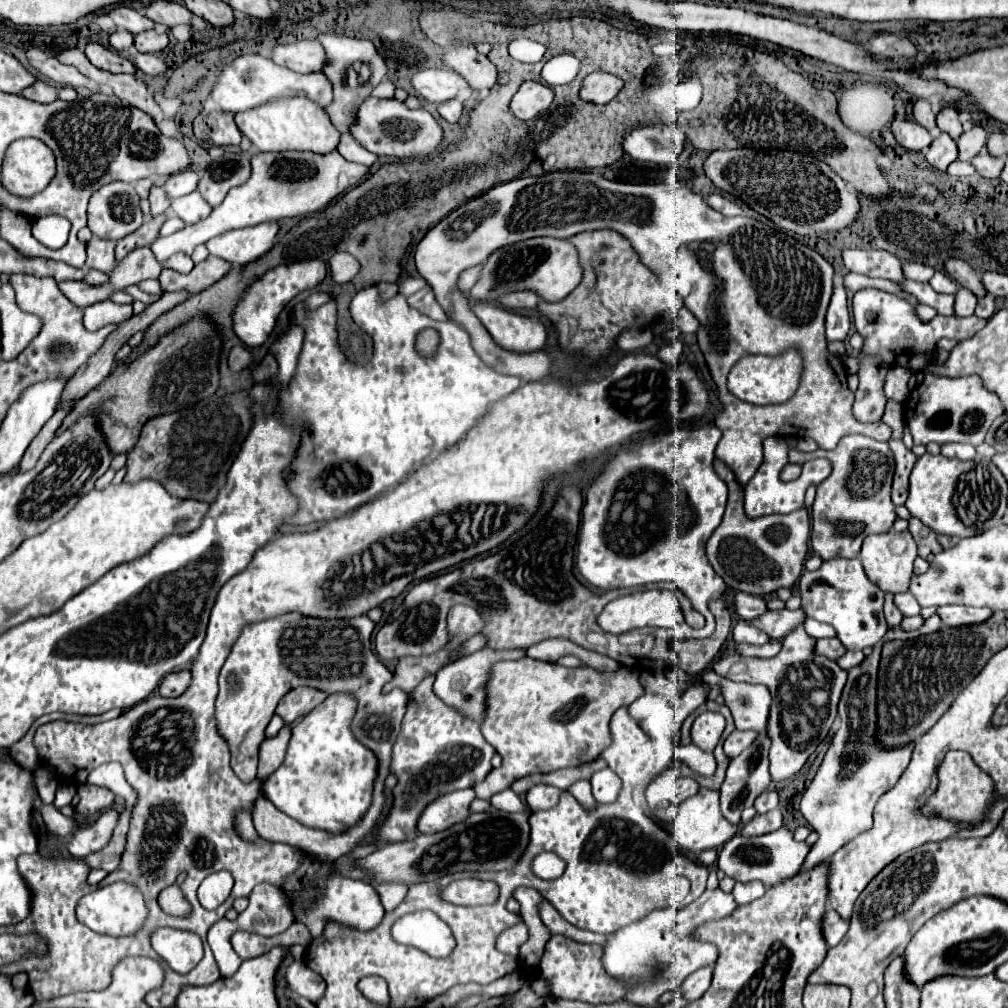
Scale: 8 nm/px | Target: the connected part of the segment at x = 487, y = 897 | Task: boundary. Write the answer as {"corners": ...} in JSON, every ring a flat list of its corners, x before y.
{"corners":[[477,878,455,880,441,890,441,900,459,906,481,906,493,904,497,900,497,884,483,882]]}

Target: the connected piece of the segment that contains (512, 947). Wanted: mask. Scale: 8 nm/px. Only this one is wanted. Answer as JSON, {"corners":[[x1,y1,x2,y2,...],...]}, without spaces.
{"corners":[[520,922,515,926,505,929,497,938,497,948,503,954,519,958,519,946,525,944,529,938,527,926]]}

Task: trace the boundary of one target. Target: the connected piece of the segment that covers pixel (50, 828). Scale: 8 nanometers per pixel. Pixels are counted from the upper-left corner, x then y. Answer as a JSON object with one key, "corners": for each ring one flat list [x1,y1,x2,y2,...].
{"corners":[[39,796,33,804,35,804,35,810,39,810,39,814,43,816,43,822,45,822,45,828,49,834,55,834,59,838,67,838,67,836,71,836,71,832,75,832,75,828,77,828,75,818,67,818,55,806,43,804]]}

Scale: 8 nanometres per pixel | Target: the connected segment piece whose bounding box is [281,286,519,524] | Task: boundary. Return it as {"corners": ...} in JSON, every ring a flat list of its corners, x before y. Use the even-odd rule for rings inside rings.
{"corners":[[369,286,369,288,363,288,361,292,355,294,355,298,351,300,351,316,355,320,355,324,367,332,368,336,371,336,373,341,373,355,371,362,367,364,353,364,353,362,347,362,347,358,343,356,343,352,339,350,339,342,337,342,337,330,335,330,335,320,337,320,337,310,335,310,335,302,327,302,323,306,319,306,317,310,313,312,305,312,303,306,295,306,295,324,301,324,305,328,305,344,303,344,303,350,301,350,301,356,299,356,299,366,297,366,297,372,295,372,295,378,291,380,289,388,281,394,281,406,285,410,285,416,283,420,297,420,299,424,307,424,307,432,309,436,303,434,303,444,301,448,297,450,297,460,293,464,293,468,297,470,297,474,289,480,293,492,297,492,297,498,301,500,301,512,297,512,297,520,289,520,293,524,311,524,311,522,323,522,323,520,333,520,333,518,339,518,341,514,353,510,355,506,361,506,369,500,373,500,377,494,381,494,383,490,391,488,391,486,397,486,401,482,401,478,405,478,409,472,413,472,413,468,421,462,425,462,429,456,433,458,435,454,441,454,445,448,457,444,459,440,465,438,465,434,487,414,489,406,495,404,497,400,501,400,503,396,507,396,509,392,515,390,517,386,517,380,515,376,505,376,505,374,499,374,495,370,491,370,479,356,477,352,473,350,471,346,471,340,469,340,469,334,465,328,461,328,457,322,451,322,451,320,445,320,445,322,435,322,431,318,427,318,425,314,417,312,415,308,411,308,405,298,401,294,395,294,393,298,387,298,387,300,381,300,379,298,379,288,377,286],[425,328,433,328,437,330,439,334,439,340,445,340,445,346,441,346,437,350,437,354,433,354,431,358,425,358,417,352,415,344,417,344,417,334]]}

